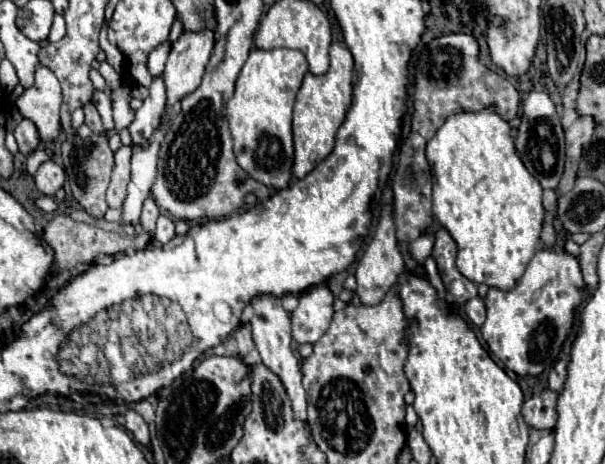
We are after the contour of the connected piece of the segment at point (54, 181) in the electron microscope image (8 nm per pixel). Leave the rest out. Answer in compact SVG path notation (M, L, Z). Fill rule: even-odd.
M44 161L38 167L38 173L34 175L34 183L38 191L42 191L44 195L54 195L64 185L64 179L66 179L64 169L54 161Z

